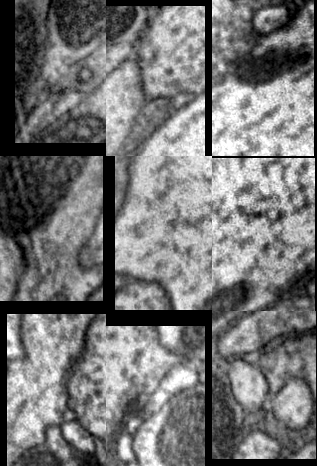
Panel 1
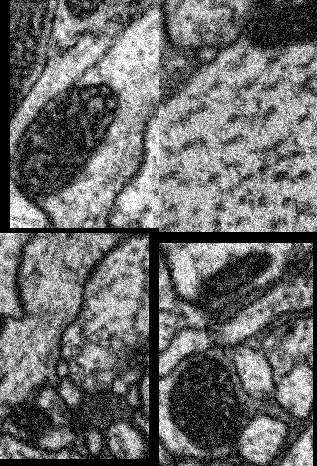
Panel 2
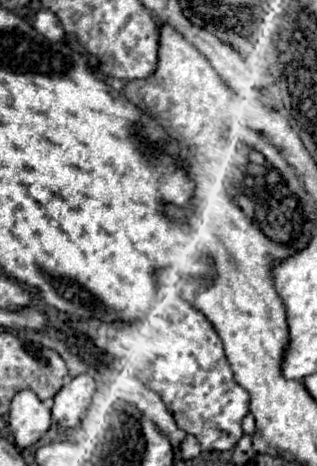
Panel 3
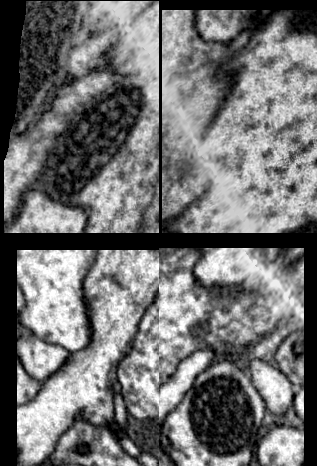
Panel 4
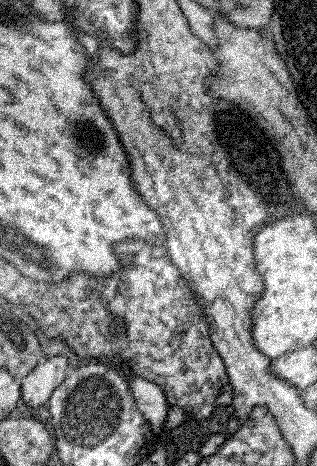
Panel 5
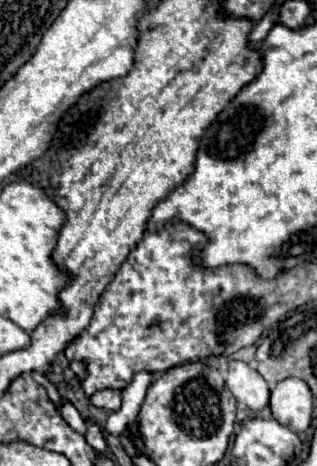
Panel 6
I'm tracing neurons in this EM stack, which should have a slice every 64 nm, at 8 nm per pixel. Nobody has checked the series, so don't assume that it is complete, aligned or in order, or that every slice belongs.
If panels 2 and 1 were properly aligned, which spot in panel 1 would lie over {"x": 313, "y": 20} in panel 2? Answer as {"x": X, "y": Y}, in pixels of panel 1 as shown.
{"x": 299, "y": 53}

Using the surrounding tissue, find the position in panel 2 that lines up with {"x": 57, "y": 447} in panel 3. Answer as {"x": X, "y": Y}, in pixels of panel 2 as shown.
{"x": 272, "y": 421}

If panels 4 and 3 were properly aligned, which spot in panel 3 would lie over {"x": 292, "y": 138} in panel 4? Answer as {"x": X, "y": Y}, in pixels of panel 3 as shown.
{"x": 52, "y": 173}

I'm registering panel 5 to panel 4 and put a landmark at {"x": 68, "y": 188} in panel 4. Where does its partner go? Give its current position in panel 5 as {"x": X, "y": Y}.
{"x": 276, "y": 209}

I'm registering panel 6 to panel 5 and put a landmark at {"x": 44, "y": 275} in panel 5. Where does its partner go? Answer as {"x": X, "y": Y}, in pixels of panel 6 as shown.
{"x": 260, "y": 277}

